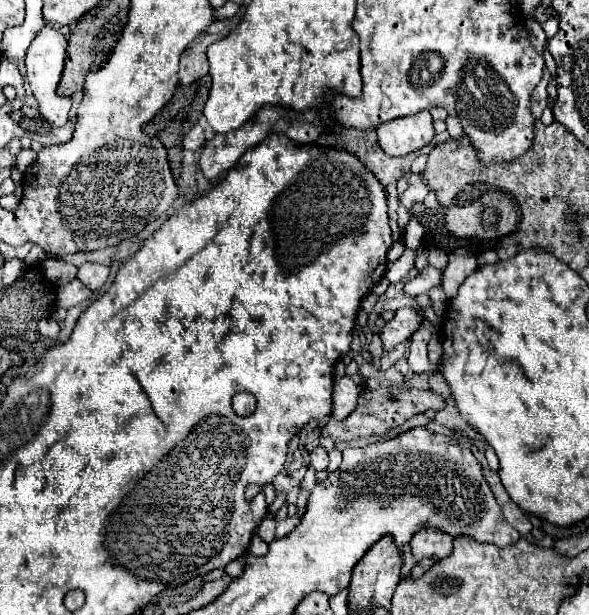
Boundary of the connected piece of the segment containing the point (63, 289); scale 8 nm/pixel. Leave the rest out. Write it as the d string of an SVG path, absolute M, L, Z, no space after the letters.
M76 278L76 280L72 280L72 282L58 288L58 306L68 310L68 308L84 302L90 296L92 296L92 292Z

